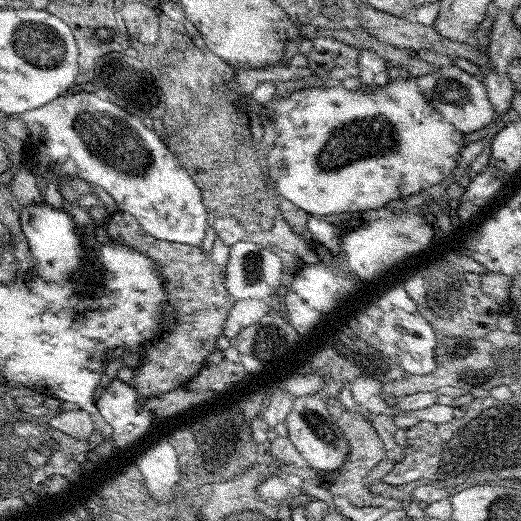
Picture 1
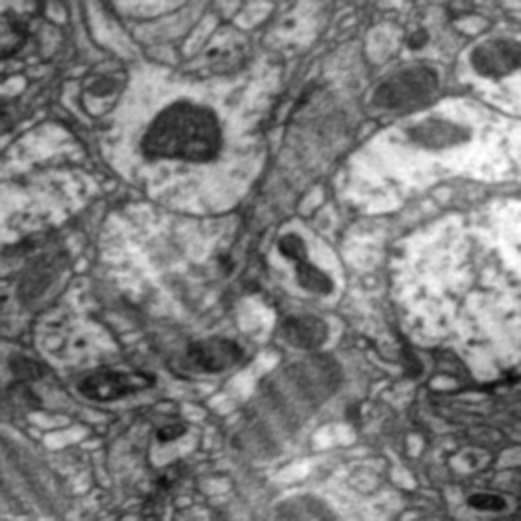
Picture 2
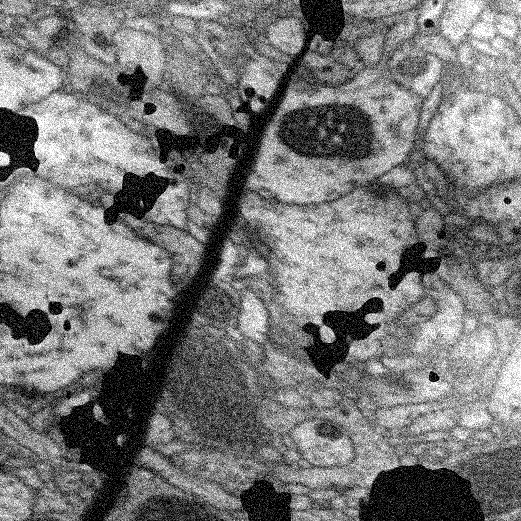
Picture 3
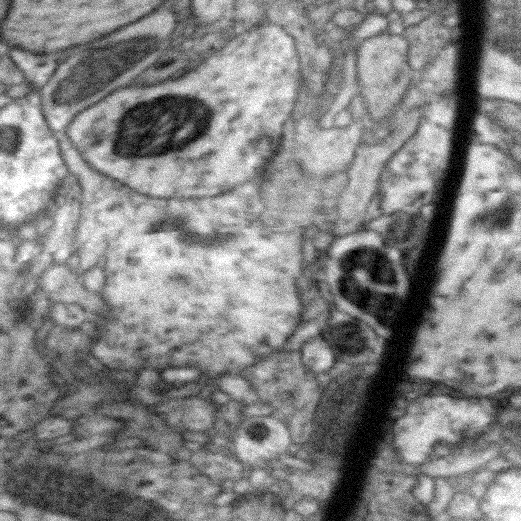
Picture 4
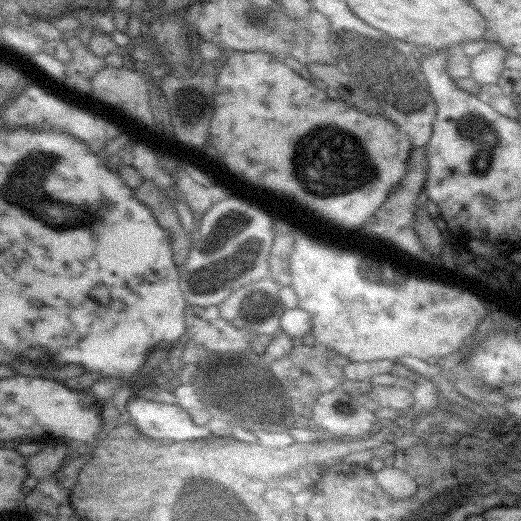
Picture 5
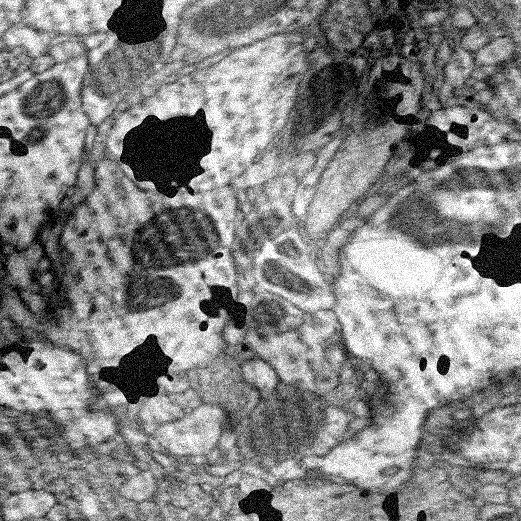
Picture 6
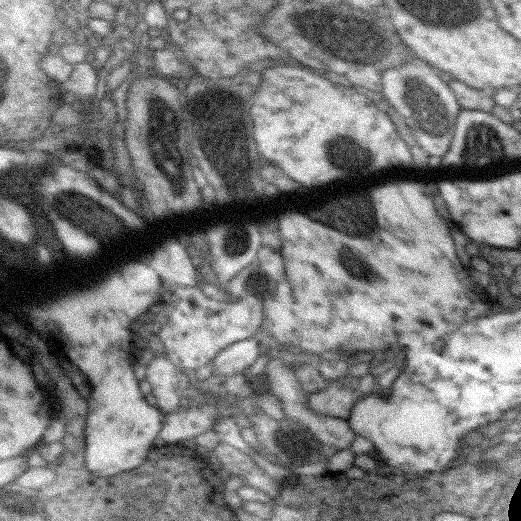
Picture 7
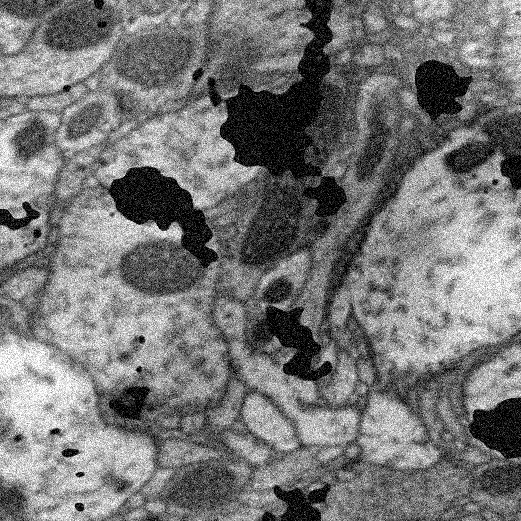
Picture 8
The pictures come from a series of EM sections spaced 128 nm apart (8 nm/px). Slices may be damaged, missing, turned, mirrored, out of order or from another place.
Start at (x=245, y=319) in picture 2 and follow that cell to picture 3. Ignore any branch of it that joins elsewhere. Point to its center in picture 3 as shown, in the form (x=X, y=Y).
(x=252, y=325)

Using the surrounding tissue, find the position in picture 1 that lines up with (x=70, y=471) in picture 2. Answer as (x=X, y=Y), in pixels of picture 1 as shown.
(x=425, y=444)

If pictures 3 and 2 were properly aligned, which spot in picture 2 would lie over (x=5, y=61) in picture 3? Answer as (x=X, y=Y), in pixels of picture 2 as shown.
(x=507, y=60)

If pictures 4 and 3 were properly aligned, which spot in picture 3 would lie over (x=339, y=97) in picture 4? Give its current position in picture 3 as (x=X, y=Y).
(x=195, y=101)

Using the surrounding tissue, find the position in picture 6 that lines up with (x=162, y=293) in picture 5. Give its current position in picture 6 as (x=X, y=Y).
(x=363, y=306)

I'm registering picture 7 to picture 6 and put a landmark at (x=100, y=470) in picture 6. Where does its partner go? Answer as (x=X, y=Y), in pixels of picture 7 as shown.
(x=395, y=481)

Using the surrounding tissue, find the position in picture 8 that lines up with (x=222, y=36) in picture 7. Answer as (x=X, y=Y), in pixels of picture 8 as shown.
(x=301, y=18)

